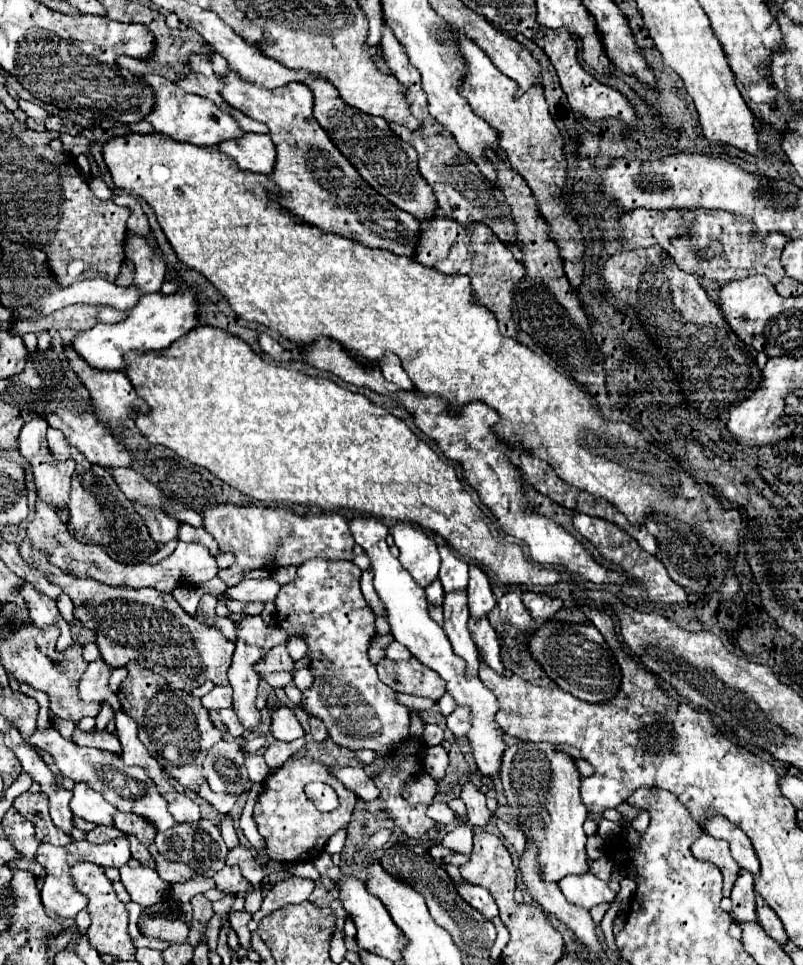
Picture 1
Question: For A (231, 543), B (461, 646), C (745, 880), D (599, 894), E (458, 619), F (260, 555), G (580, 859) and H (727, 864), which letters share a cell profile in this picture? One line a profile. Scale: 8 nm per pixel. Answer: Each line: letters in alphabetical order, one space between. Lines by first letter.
A F
B E
C
D
G
H

